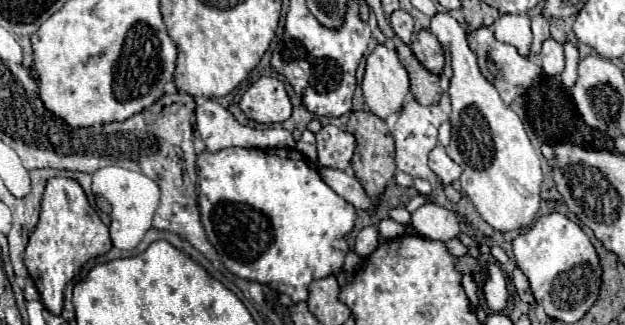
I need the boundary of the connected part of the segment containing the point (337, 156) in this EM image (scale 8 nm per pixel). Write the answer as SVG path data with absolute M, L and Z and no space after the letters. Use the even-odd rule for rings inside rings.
M324 125L316 133L318 141L318 163L322 167L332 167L332 169L346 169L352 161L354 149L356 149L356 139L352 133L336 127L336 125Z

